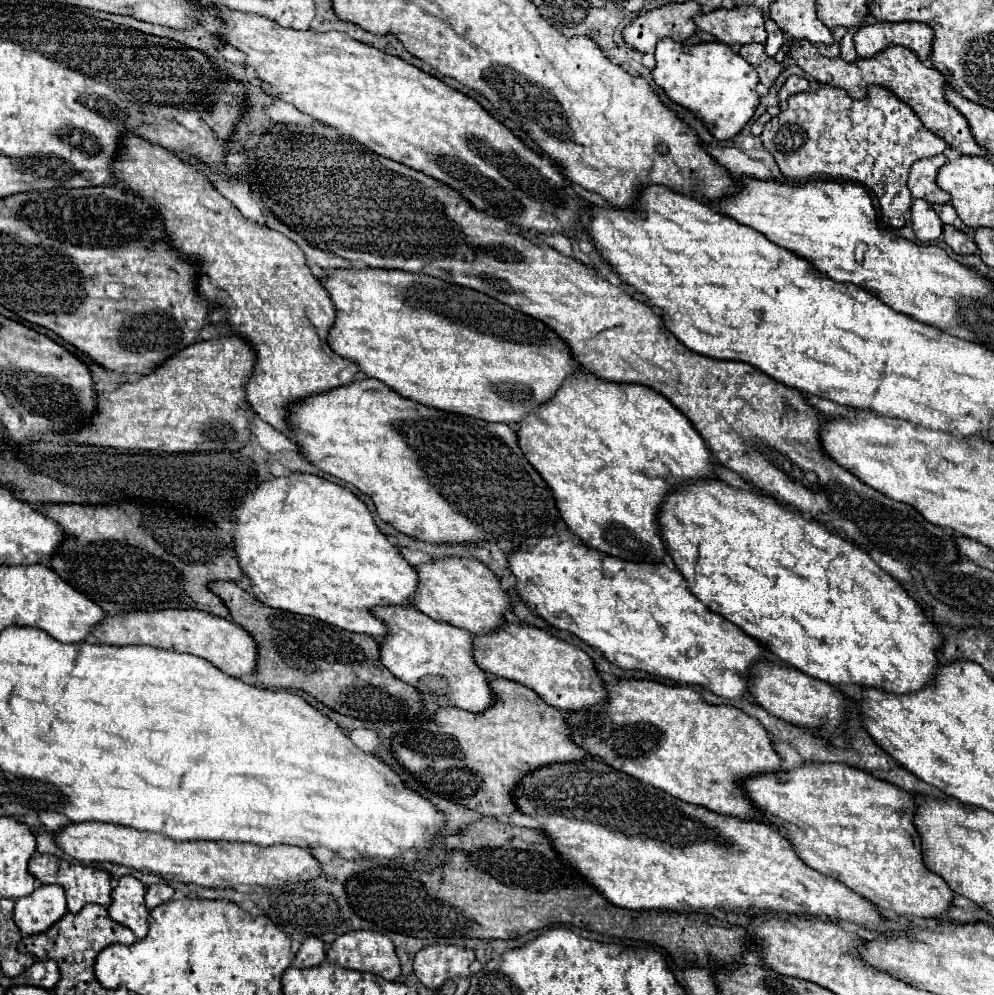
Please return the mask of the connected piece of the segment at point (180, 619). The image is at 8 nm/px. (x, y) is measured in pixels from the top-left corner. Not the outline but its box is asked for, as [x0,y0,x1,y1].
[92,609,256,677]

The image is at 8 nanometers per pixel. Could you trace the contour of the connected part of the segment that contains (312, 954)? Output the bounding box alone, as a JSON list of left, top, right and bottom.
[292,937,326,969]

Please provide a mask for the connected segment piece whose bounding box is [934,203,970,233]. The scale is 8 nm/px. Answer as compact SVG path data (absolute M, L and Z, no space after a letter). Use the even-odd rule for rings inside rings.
M948 203L948 205L940 205L940 207L936 207L934 205L934 211L938 213L938 217L942 219L942 223L944 225L952 225L952 227L956 227L958 231L964 231L964 233L968 233L970 229L962 223L962 219L958 217L958 213L956 213L956 209Z

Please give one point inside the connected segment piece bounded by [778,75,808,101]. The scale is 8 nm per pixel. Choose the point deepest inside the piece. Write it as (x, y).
(795, 84)

